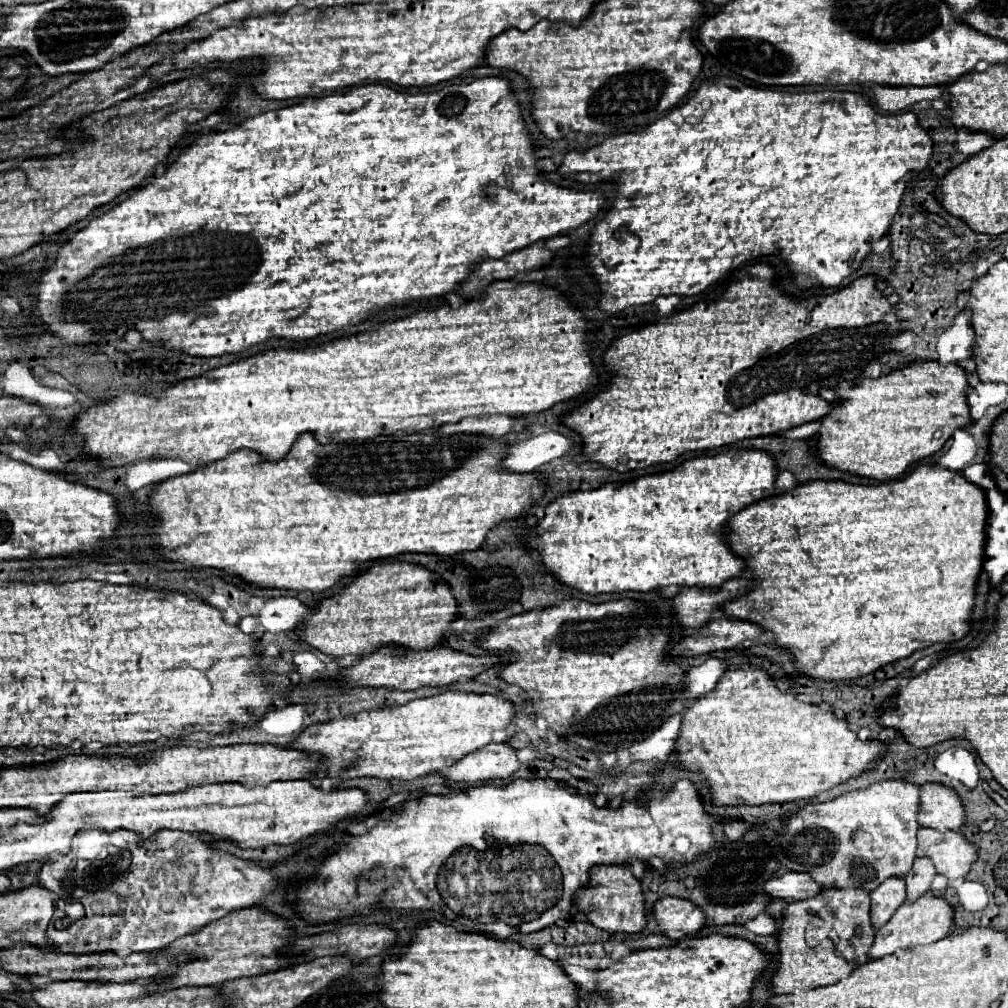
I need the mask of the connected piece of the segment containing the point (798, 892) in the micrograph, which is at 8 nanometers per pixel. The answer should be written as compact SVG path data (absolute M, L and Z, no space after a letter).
M785 872L779 878L769 878L765 882L765 894L781 900L803 900L821 892L821 886L809 878L809 874Z

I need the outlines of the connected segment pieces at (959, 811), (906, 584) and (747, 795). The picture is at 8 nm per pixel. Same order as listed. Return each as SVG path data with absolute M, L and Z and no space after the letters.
M923 784L919 798L919 826L939 832L959 830L963 826L965 808L955 790L943 784Z
M921 464L913 468L909 474L881 482L881 484L847 484L843 480L813 480L807 484L799 484L791 490L773 494L747 506L741 514L735 514L729 520L729 546L733 546L733 554L741 554L745 562L749 562L747 572L751 578L757 578L757 586L737 598L737 602L729 602L725 606L725 614L729 618L755 622L767 632L775 634L775 646L787 650L799 674L817 678L817 680L853 680L859 676L867 676L885 664L897 662L901 658L911 656L915 650L929 648L937 642L953 642L961 640L969 630L969 616L975 600L975 582L983 570L983 548L985 548L985 520L987 520L987 504L985 494L979 486L967 482L961 474L953 470L945 470L935 464Z
M739 668L725 672L711 692L699 696L693 706L685 710L675 754L683 770L703 774L713 804L739 806L813 798L859 776L871 762L877 762L885 754L885 746L877 740L861 742L857 734L849 730L847 720L839 720L833 712L825 712L815 704L797 702L793 694L779 692L775 682L761 668Z

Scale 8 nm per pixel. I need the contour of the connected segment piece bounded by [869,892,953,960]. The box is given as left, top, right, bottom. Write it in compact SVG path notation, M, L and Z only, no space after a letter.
M927 892L919 900L899 906L895 910L895 914L891 916L891 920L875 932L875 940L873 940L873 946L869 950L869 960L877 960L877 958L883 958L887 954L893 954L899 948L913 948L913 946L919 946L919 944L933 944L933 942L949 936L951 926L953 926L953 908L945 900L935 898L933 894Z

